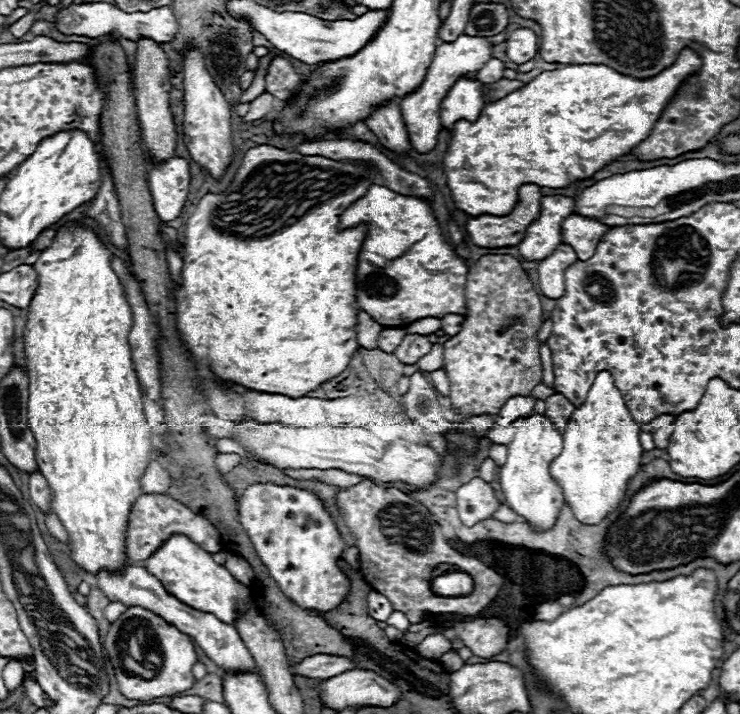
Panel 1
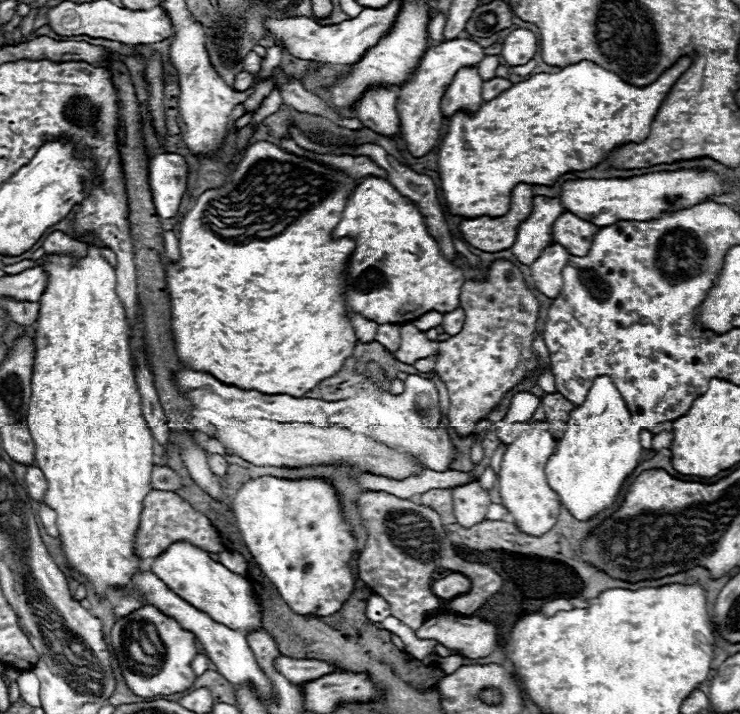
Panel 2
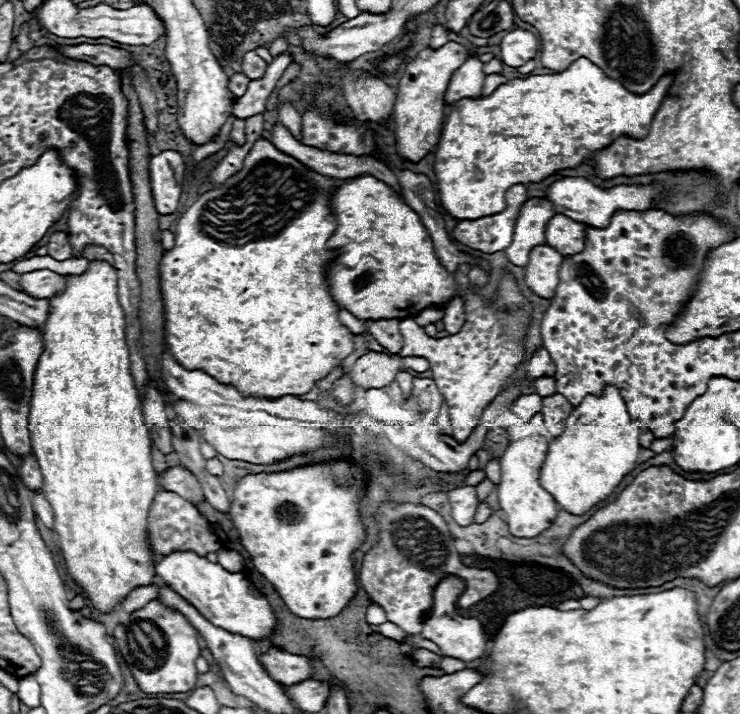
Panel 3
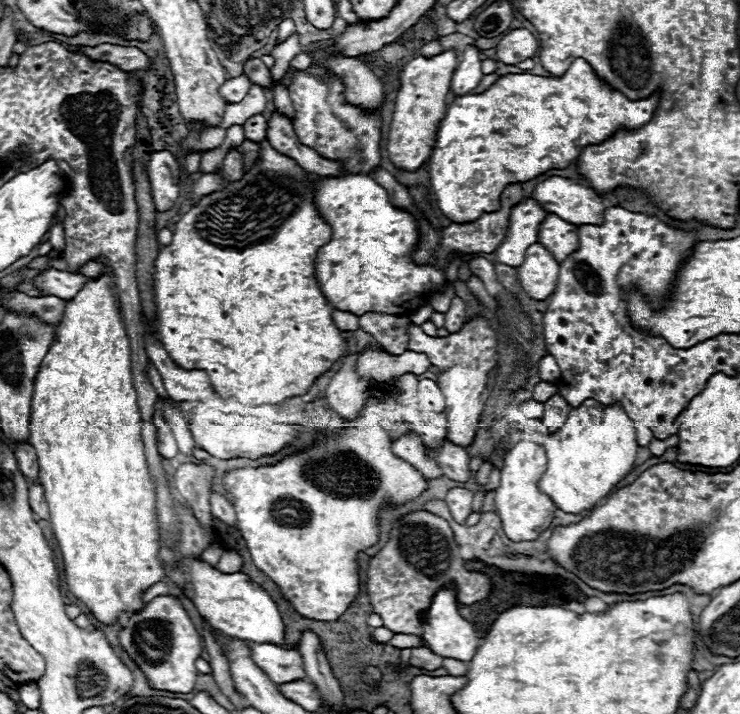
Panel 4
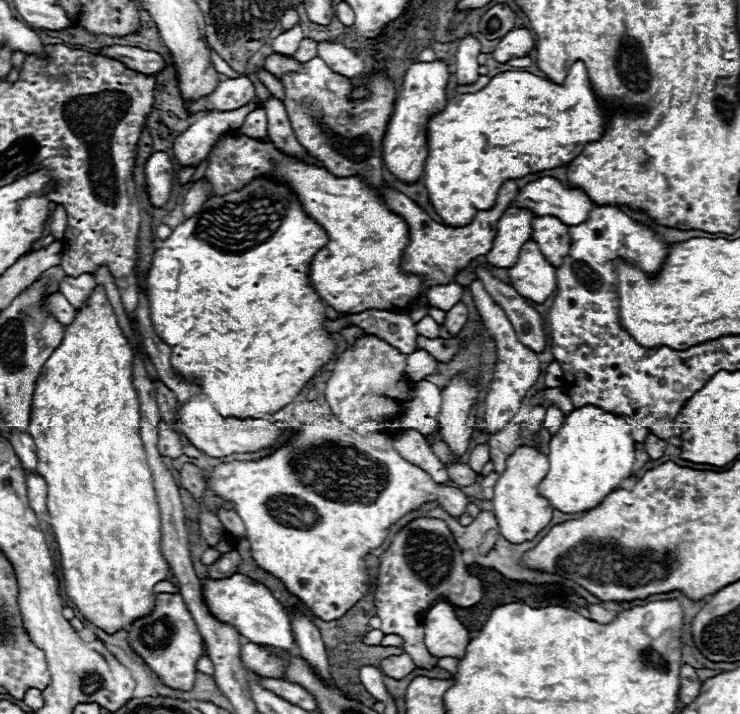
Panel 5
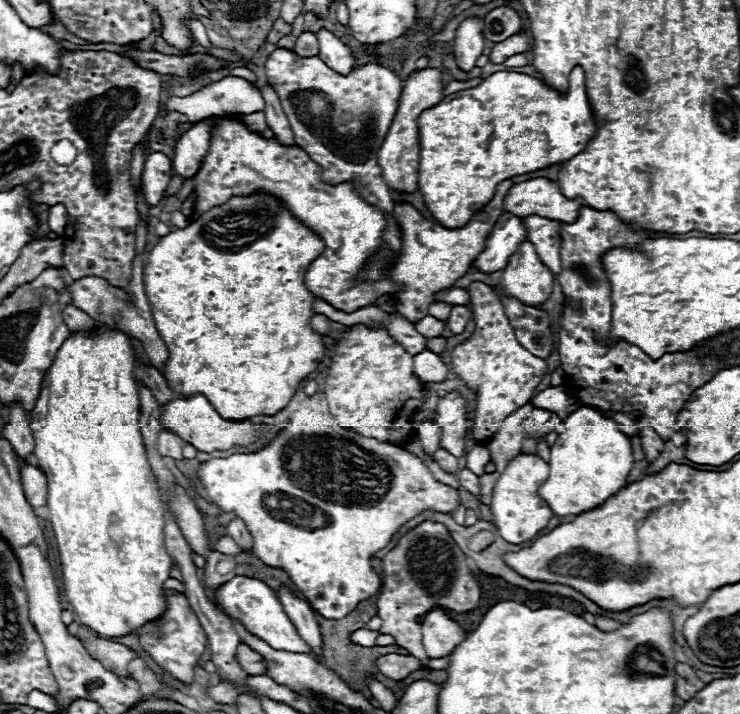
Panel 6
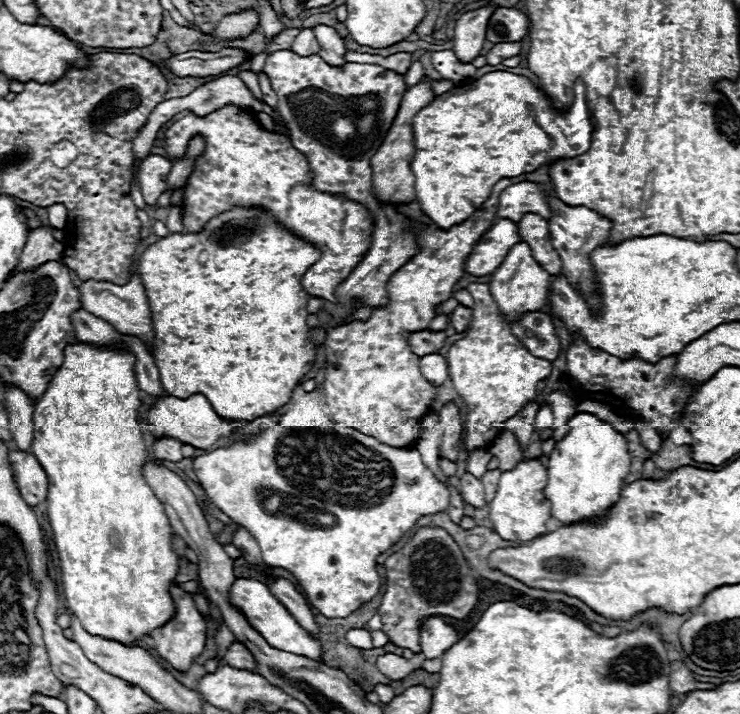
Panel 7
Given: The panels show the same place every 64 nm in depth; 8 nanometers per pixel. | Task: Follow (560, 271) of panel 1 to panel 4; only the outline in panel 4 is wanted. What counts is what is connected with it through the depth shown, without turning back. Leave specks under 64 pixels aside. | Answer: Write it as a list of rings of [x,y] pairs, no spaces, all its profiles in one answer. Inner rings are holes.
[[[530,244],[524,252],[524,262],[518,266],[518,280],[524,292],[534,300],[546,300],[556,290],[558,266],[544,246]]]

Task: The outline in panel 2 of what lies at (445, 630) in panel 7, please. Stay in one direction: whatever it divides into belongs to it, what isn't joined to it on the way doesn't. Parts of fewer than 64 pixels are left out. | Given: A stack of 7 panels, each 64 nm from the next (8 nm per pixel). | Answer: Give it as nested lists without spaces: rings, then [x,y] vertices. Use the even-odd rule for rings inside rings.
[[[448,574],[446,578],[432,582],[432,590],[438,598],[442,598],[442,602],[450,602],[460,594],[466,594],[468,586],[470,586],[470,580],[462,574]],[[440,610],[416,630],[420,640],[436,640],[448,650],[458,650],[464,658],[484,658],[494,652],[496,628],[488,622],[462,618],[450,610]]]

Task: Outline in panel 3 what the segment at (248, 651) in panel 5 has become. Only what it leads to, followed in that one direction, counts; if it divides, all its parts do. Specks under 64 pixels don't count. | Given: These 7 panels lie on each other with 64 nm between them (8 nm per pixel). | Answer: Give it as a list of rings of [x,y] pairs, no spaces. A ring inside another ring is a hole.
[[[270,646],[266,654],[258,654],[258,662],[278,684],[298,684],[308,680],[312,674],[312,666],[304,656],[284,652],[276,646]]]

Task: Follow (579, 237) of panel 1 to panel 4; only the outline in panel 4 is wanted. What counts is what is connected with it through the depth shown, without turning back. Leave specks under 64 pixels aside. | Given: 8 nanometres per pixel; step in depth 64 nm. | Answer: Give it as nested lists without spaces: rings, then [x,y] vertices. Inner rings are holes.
[[[548,214],[538,228],[538,242],[550,250],[550,254],[558,260],[564,262],[574,250],[578,250],[578,236],[576,236],[576,226],[568,224],[556,214]]]

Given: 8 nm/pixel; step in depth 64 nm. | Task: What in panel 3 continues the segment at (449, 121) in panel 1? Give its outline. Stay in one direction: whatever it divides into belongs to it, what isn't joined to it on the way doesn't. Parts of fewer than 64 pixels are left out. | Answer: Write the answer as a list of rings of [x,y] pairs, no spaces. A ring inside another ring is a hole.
[[[470,56],[454,74],[446,90],[446,104],[458,102],[458,98],[480,98],[484,82],[482,62],[478,56]]]

